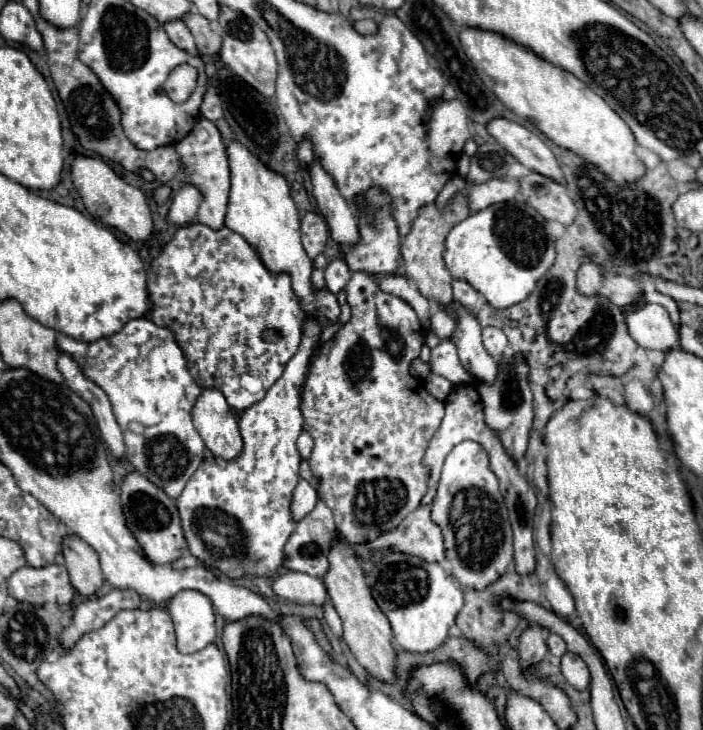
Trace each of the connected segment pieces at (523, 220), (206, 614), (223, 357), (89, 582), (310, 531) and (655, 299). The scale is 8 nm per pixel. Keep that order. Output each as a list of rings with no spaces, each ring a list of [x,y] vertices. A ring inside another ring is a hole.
[[[517,201],[491,205],[455,225],[445,239],[443,259],[451,275],[465,279],[495,309],[507,309],[523,301],[555,261],[551,237],[527,211],[527,205]]]
[[[179,591],[169,601],[181,653],[195,653],[215,641],[215,611],[211,599],[199,591]]]
[[[191,223],[177,229],[173,239],[161,249],[149,267],[147,291],[151,309],[147,309],[145,317],[159,327],[167,327],[175,335],[177,345],[183,349],[189,373],[195,377],[195,383],[199,387],[219,389],[225,395],[229,407],[235,411],[245,411],[265,397],[267,389],[281,377],[287,361],[297,353],[301,343],[305,313],[291,289],[289,275],[269,273],[255,249],[239,233],[233,233],[227,227],[215,231],[207,225]],[[241,373],[259,377],[263,391],[253,395],[241,389]]]
[[[77,535],[63,539],[63,557],[73,587],[81,595],[93,595],[103,585],[97,553]]]
[[[319,501],[317,507],[307,517],[303,517],[297,523],[295,533],[289,537],[289,541],[285,545],[285,563],[283,563],[283,567],[285,569],[291,569],[291,571],[309,573],[309,575],[315,573],[315,577],[325,577],[327,575],[327,569],[329,569],[327,555],[329,555],[331,547],[335,547],[341,541],[345,541],[345,539],[335,529],[333,513],[327,509],[327,505],[323,501]]]
[[[659,291],[645,293],[641,301],[643,301],[641,307],[635,307],[635,309],[633,307],[625,307],[625,319],[627,319],[627,327],[629,327],[631,337],[641,347],[653,349],[653,351],[669,353],[671,349],[681,349],[681,345],[679,345],[679,325],[681,325],[681,317],[679,317],[677,303],[671,297],[667,297],[667,295],[659,293]]]

